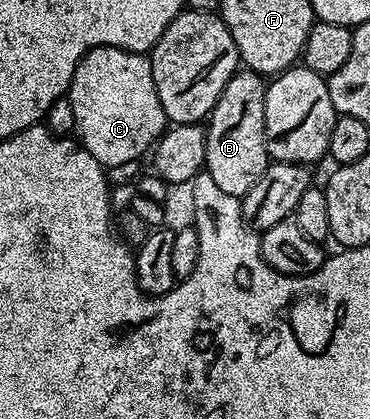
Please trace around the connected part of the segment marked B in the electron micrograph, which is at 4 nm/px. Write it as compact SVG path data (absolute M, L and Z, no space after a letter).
M248 70L234 72L207 118L209 122L213 121L213 125L205 128L207 154L204 171L212 172L215 186L227 194L238 198L245 196L247 190L263 178L265 167L271 162L263 139L262 77Z

